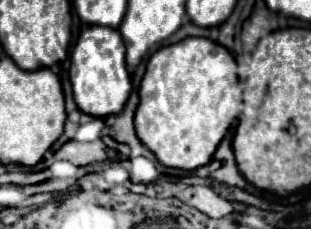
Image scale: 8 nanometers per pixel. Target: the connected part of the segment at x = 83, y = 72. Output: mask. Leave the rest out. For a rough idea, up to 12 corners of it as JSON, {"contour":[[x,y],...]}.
{"contour":[[87,27],[71,53],[77,107],[119,113],[131,93],[125,43]]}

